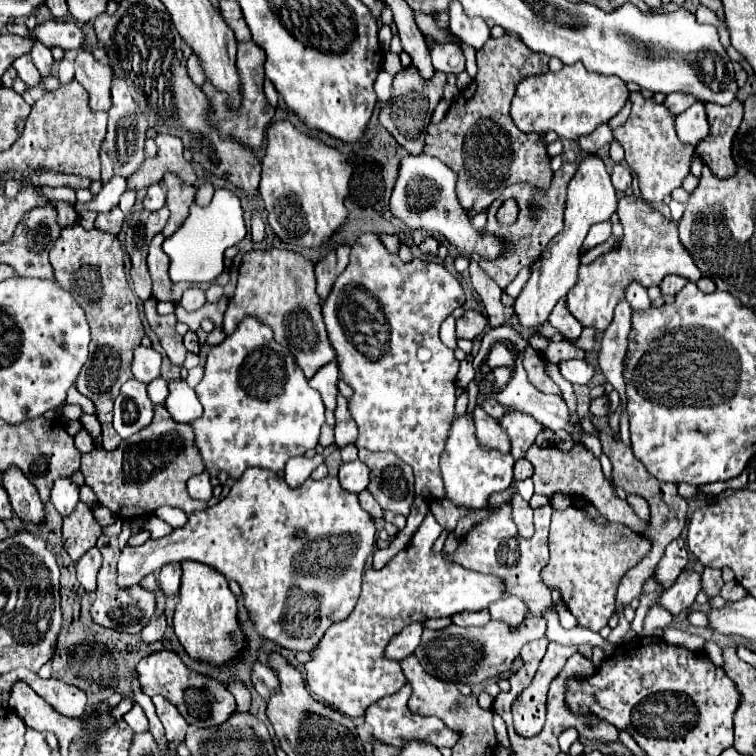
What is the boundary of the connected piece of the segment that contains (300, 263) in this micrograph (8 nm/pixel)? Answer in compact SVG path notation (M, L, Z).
M270 248L270 250L250 250L244 254L240 262L236 294L232 296L228 310L224 314L222 326L224 332L232 334L246 316L252 316L272 328L276 342L286 346L294 354L296 364L302 368L308 380L322 366L326 366L336 358L336 352L328 342L326 326L322 320L322 306L316 294L314 262L310 262L298 252Z

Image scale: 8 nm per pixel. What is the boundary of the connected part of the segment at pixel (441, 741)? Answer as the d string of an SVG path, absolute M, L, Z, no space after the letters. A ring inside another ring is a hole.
M406 684L404 688L400 688L400 692L396 692L396 694L392 694L392 696L386 696L386 698L378 700L376 704L368 706L364 720L366 720L366 724L370 724L370 728L372 728L372 738L378 740L378 742L396 746L396 748L402 748L404 744L408 744L408 742L412 742L412 740L428 742L428 744L432 744L432 746L436 746L436 748L440 748L440 746L452 748L452 746L456 744L456 740L458 740L456 732L452 732L450 728L446 728L446 726L442 724L442 720L438 720L438 718L424 718L424 716L412 714L412 712L408 710L408 706L406 706L410 694L412 694L412 686Z

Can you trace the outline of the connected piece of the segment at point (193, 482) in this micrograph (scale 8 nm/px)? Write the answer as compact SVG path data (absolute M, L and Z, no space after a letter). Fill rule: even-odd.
M204 470L198 476L192 476L188 480L188 494L192 498L200 498L200 500L210 500L212 498L212 484L210 484L210 474Z

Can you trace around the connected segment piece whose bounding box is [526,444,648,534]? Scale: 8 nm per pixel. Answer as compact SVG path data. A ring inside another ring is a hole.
M532 444L526 452L526 458L532 462L534 466L534 488L536 488L536 494L544 494L544 496L552 496L552 494L566 494L566 496L578 496L578 498L588 498L600 512L602 516L609 522L620 522L620 524L626 524L628 528L632 528L634 532L638 534L644 534L648 528L648 522L642 522L636 518L632 506L618 498L616 492L614 492L614 486L604 478L604 472L602 472L602 466L598 462L598 458L586 450L586 446L582 444L574 444L574 448L570 452L556 452L556 448L548 446L548 448L542 448L542 446L536 446Z

